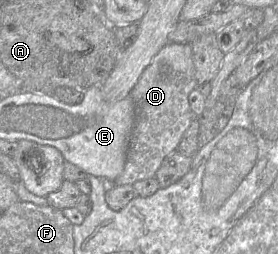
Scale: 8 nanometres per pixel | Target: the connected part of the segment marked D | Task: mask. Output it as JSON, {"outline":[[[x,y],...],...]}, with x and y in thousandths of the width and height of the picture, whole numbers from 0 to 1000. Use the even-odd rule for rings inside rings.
{"outline":[[[601,169],[511,283],[464,382],[486,409],[486,476],[453,634],[417,728],[478,728],[561,689],[586,630],[637,591],[647,551],[705,465],[676,378],[709,343],[691,185],[676,169]]]}

